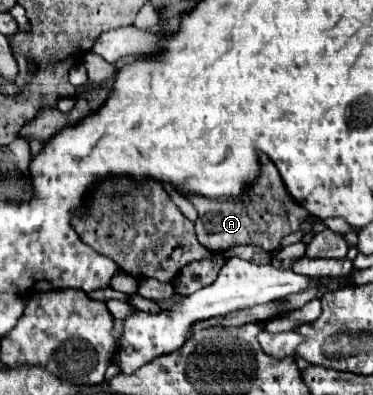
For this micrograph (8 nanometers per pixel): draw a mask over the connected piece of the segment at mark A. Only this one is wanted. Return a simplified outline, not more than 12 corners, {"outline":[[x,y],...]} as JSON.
{"outline":[[276,165],[242,203],[192,195],[198,241],[210,251],[256,245],[274,251],[306,219],[326,229],[288,195]]}

